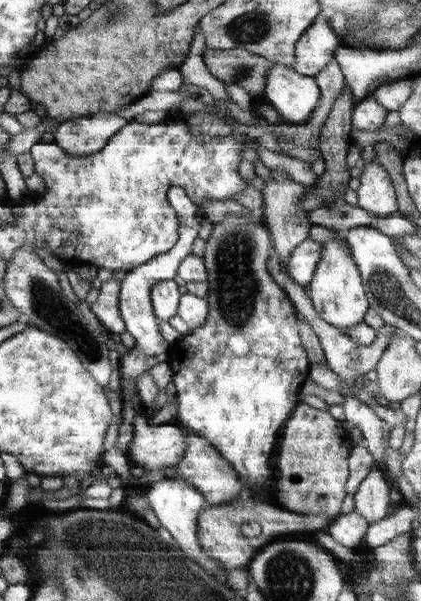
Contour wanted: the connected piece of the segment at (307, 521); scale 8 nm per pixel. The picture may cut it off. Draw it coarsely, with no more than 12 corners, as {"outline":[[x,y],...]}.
{"outline":[[247,494],[199,516],[201,549],[225,572],[271,538],[313,535],[333,517]]}

